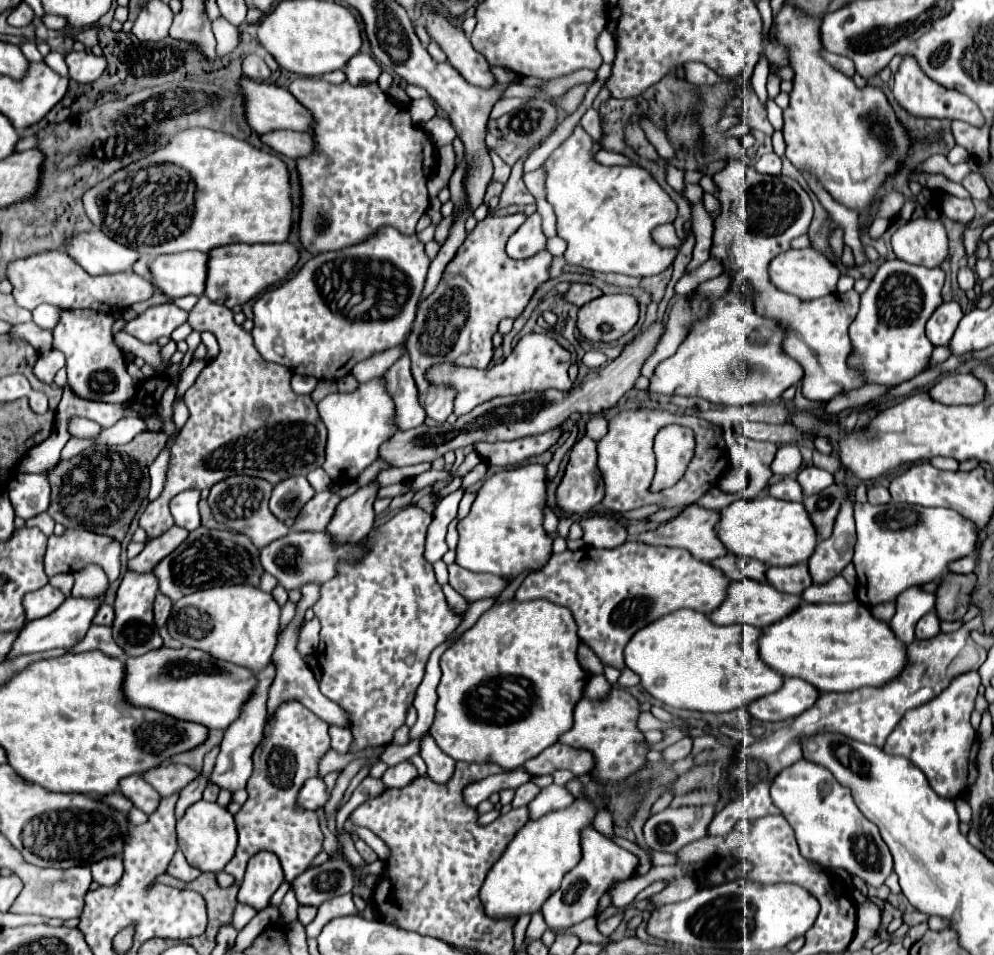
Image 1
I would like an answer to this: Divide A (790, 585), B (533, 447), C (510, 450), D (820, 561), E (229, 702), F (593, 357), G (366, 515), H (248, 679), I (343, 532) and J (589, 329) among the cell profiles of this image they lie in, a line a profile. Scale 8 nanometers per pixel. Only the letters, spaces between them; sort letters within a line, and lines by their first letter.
A
B C
D
E H
F
G I
J

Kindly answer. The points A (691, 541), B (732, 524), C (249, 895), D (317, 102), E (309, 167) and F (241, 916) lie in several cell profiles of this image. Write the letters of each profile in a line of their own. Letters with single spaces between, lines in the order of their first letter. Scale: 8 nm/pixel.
A
B
C
D E
F

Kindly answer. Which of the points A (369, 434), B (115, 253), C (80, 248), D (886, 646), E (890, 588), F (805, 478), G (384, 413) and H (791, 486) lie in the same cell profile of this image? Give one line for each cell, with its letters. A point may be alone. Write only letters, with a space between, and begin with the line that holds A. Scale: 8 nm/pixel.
A G
B C
D
E
F
H

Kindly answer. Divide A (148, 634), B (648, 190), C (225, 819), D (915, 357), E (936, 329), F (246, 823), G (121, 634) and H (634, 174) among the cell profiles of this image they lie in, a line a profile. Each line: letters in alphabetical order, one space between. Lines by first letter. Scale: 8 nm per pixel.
A G
B H
C
D
E
F

